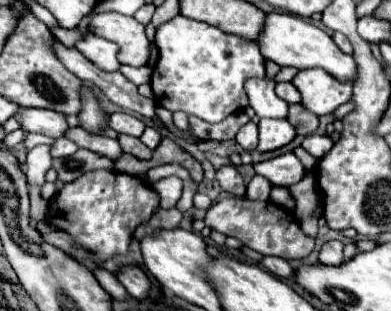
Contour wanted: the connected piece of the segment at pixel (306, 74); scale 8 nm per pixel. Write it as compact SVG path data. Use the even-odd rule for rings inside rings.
M321 67L299 71L293 85L303 93L303 105L315 115L331 115L339 105L351 101L353 83L339 81Z

